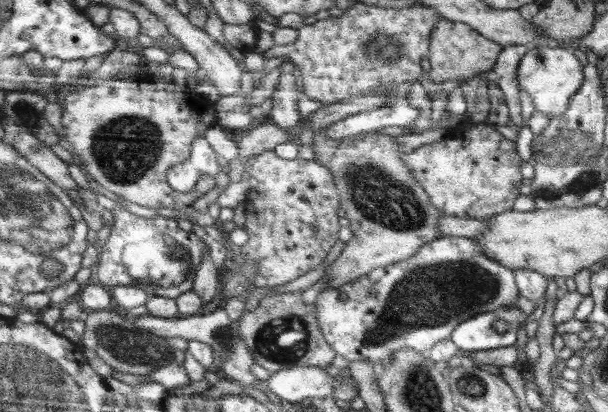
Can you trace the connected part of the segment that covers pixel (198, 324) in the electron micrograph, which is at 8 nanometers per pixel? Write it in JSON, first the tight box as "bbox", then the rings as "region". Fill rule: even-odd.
{"bbox":[126,308,268,393],"region":[[[223,308],[213,309],[208,314],[201,313],[196,316],[183,316],[177,318],[165,318],[156,317],[150,314],[144,314],[143,316],[132,317],[127,314],[126,318],[134,323],[141,329],[150,330],[157,336],[171,338],[171,337],[182,337],[188,341],[195,339],[204,343],[207,343],[213,351],[213,355],[219,357],[222,361],[219,369],[221,375],[232,381],[242,384],[243,386],[250,386],[261,389],[266,393],[268,391],[268,385],[266,381],[262,381],[252,375],[250,371],[254,359],[250,355],[250,351],[246,349],[242,337],[240,337],[240,329],[238,329],[238,323],[230,320],[226,310]]]}

